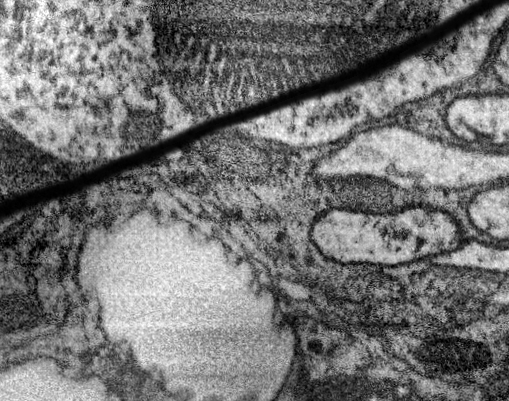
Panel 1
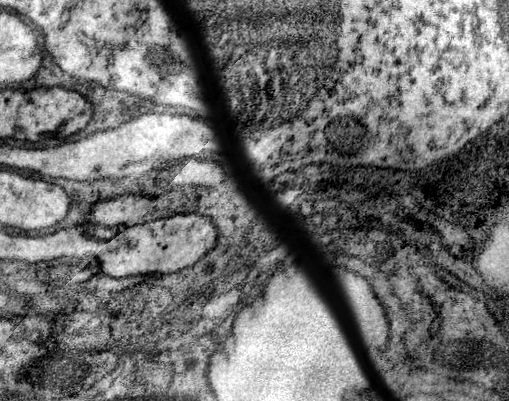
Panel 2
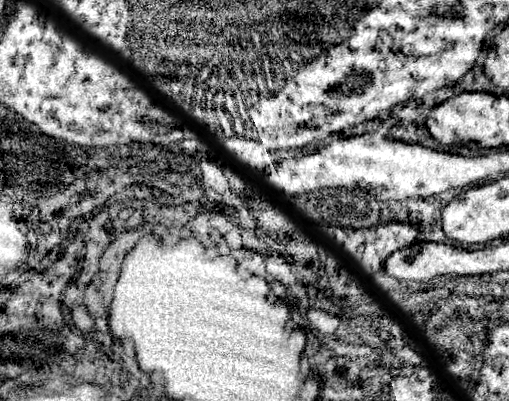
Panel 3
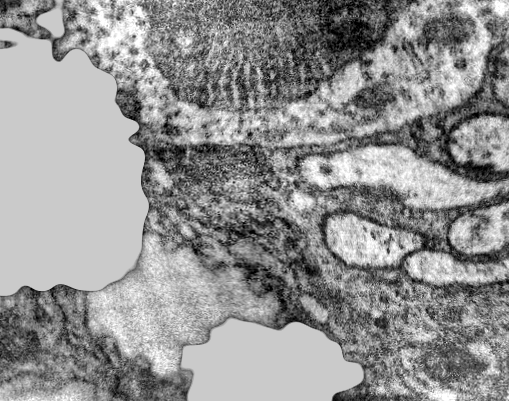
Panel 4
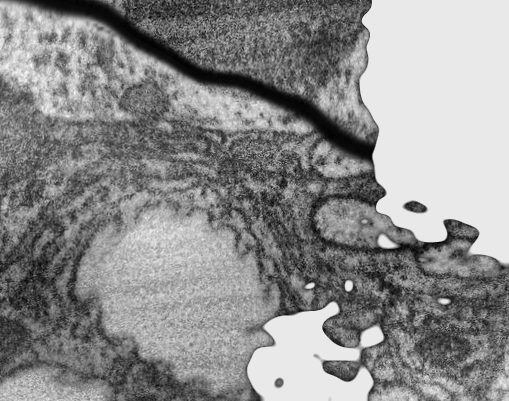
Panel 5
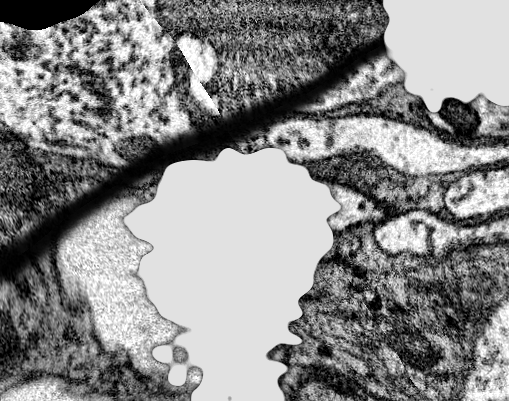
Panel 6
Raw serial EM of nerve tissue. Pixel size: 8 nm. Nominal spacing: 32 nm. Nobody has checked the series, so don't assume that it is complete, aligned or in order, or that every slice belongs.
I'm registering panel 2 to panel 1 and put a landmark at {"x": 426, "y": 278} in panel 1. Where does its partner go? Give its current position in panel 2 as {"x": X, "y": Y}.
{"x": 80, "y": 294}

